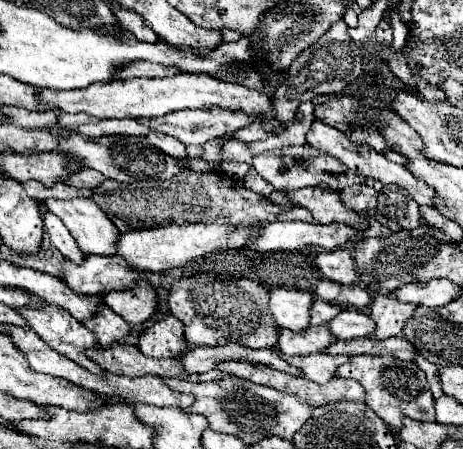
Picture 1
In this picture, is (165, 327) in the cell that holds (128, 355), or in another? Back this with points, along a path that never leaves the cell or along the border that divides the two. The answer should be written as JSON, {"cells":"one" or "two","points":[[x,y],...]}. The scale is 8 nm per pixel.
{"cells":"two","points":[[137,346],[140,349],[140,352],[142,352],[142,354],[146,354],[146,356],[151,356],[155,359],[179,358]]}

